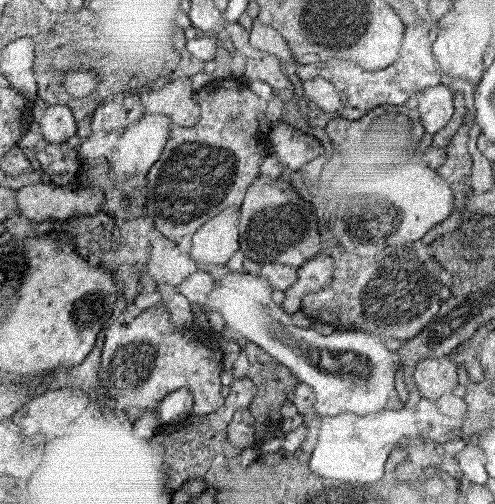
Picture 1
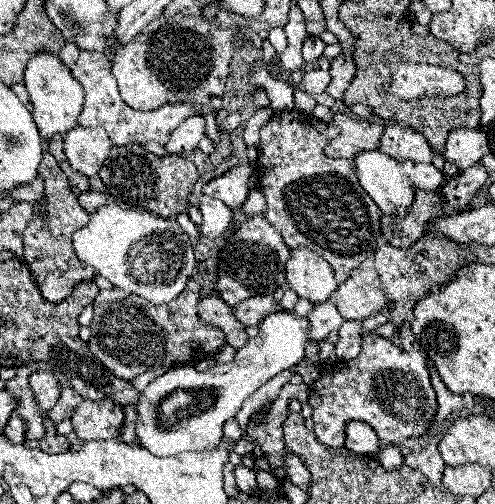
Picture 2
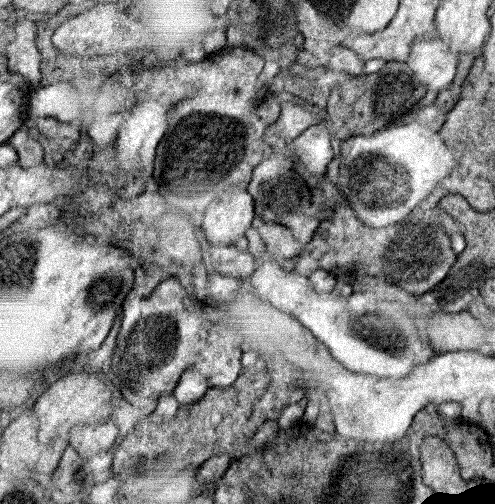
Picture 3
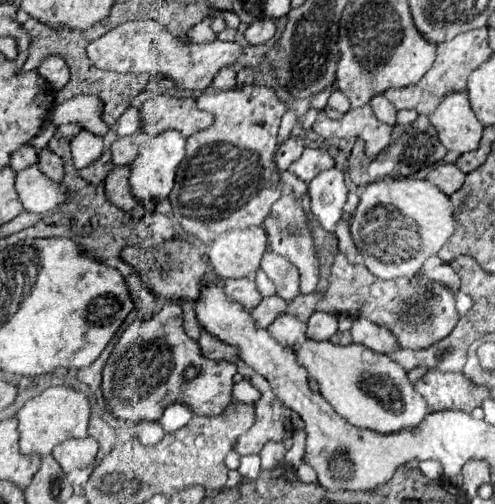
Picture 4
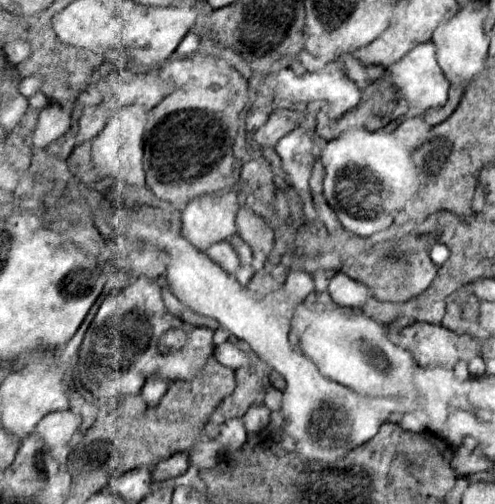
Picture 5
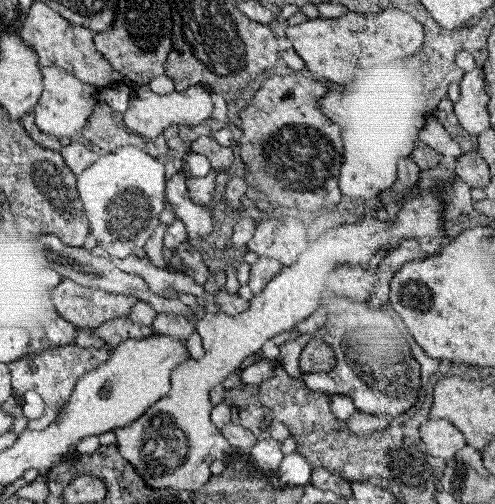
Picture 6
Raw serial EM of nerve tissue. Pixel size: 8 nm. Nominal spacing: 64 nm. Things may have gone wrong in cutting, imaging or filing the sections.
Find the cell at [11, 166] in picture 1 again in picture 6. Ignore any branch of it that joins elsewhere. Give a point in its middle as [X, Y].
[470, 167]

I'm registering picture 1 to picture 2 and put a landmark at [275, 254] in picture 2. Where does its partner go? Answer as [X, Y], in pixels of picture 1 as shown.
[248, 221]

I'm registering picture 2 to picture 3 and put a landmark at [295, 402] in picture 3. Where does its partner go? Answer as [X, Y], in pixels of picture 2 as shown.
[266, 472]

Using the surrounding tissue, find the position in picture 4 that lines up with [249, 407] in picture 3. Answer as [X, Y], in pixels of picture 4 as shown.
[234, 439]

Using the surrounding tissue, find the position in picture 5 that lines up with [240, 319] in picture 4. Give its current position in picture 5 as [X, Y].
[218, 283]

